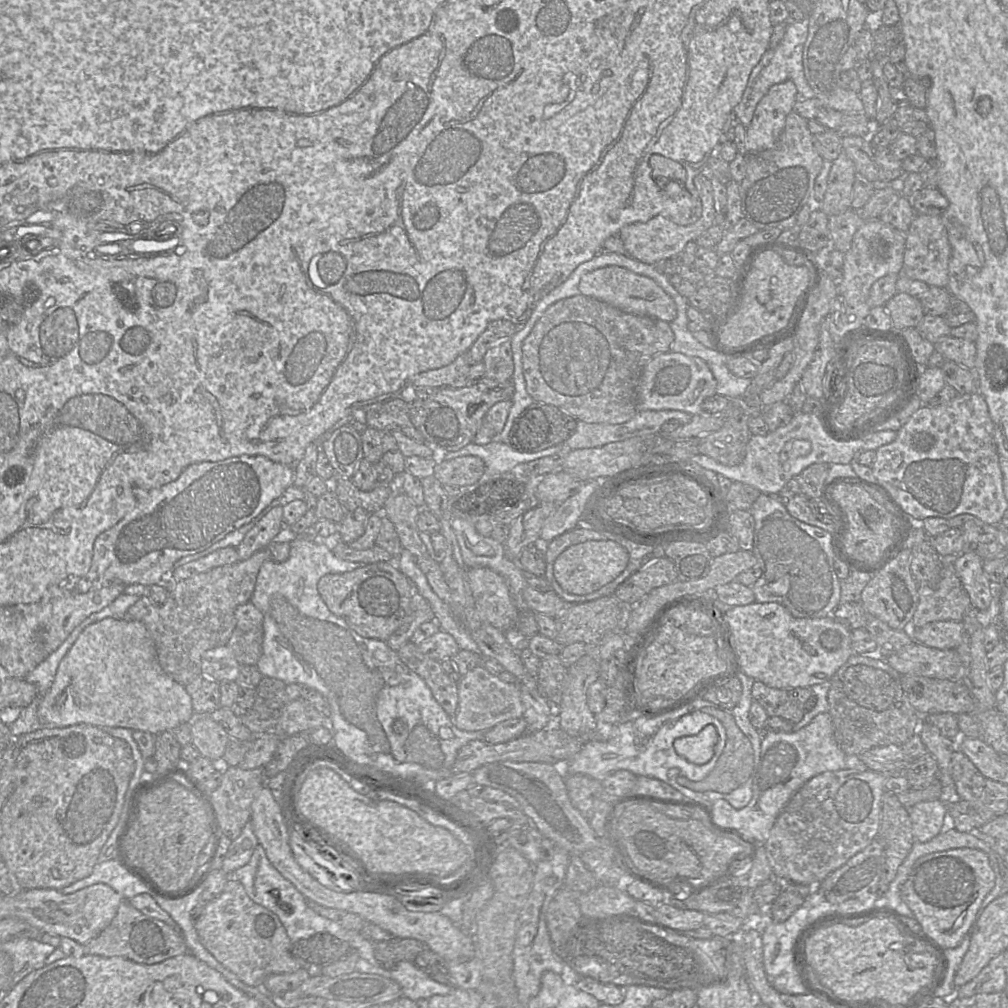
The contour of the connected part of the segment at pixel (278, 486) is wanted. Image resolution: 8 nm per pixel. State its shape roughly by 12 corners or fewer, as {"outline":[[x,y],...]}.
{"outline":[[263,455],[191,464],[94,541],[74,590],[171,586],[293,485]]}

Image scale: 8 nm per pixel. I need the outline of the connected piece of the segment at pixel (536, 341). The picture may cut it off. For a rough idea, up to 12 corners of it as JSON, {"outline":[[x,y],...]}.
{"outline":[[582,294],[522,342],[527,392],[588,423],[636,409],[666,321]]}

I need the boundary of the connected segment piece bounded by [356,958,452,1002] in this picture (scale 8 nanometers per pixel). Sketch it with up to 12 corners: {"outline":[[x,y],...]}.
{"outline":[[360,958],[356,971],[396,981],[415,1002],[447,995],[451,985],[433,980],[410,961],[385,969]]}

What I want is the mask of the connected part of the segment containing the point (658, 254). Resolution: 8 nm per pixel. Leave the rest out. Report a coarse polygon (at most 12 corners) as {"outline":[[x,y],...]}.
{"outline":[[694,177],[701,217],[678,225],[661,215],[621,228],[626,253],[653,265],[715,224],[713,191]]}

